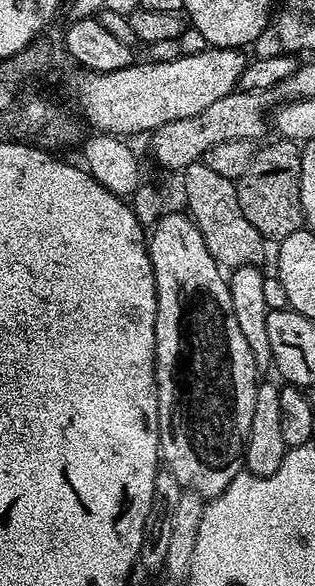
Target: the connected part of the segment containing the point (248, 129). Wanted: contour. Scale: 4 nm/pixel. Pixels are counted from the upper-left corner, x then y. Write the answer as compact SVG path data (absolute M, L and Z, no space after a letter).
M234 90L219 98L219 102L211 102L207 110L199 110L199 114L191 114L191 118L179 118L175 122L167 122L159 126L148 137L149 144L153 147L154 158L165 168L184 170L188 164L198 163L205 152L219 142L260 141L262 139L260 136L265 132L265 124L267 128L265 99L266 97L259 92Z

